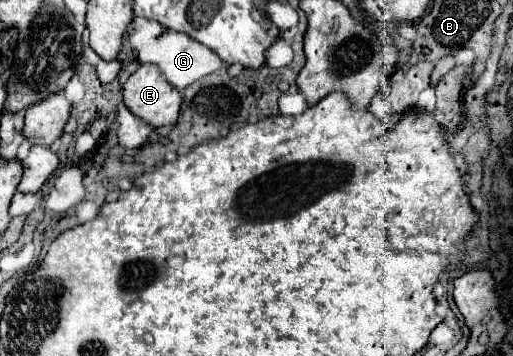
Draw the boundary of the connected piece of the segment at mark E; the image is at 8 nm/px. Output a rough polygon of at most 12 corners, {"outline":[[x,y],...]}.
{"outline":[[145,63],[123,103],[143,121],[177,121],[181,93]]}

